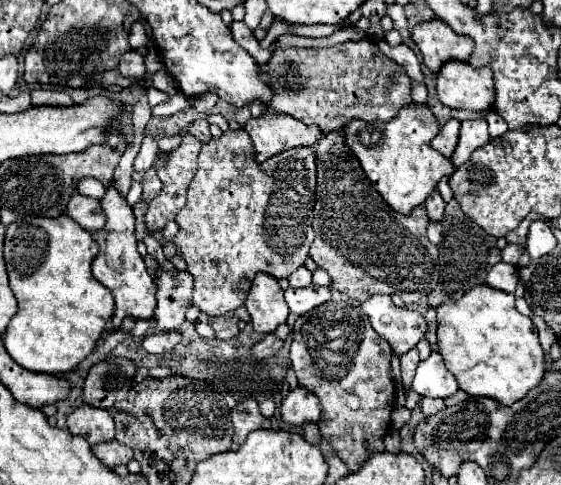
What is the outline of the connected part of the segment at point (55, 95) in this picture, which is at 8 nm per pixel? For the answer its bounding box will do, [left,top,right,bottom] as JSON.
[32,90,72,106]

